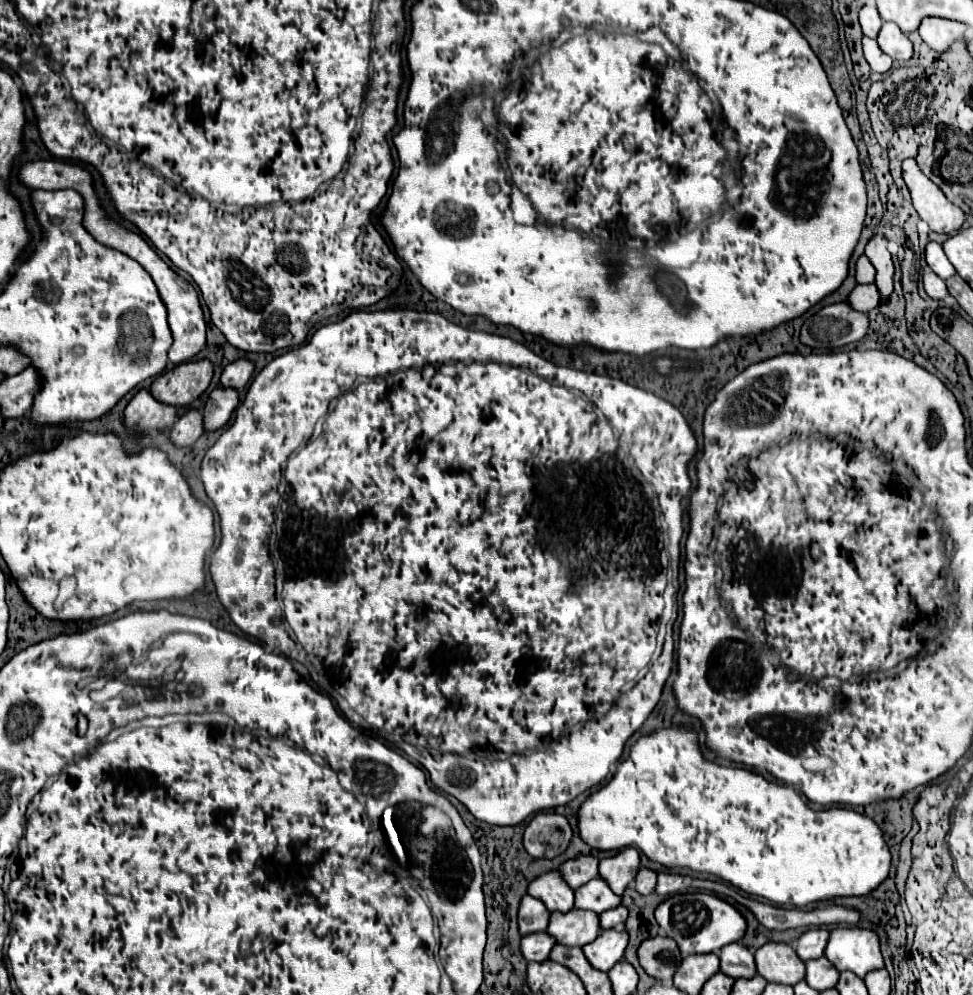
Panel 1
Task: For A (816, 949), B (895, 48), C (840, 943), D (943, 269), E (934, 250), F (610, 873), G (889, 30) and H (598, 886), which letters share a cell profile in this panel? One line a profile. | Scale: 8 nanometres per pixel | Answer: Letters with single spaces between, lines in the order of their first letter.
A
B G
C
D E
F
H

